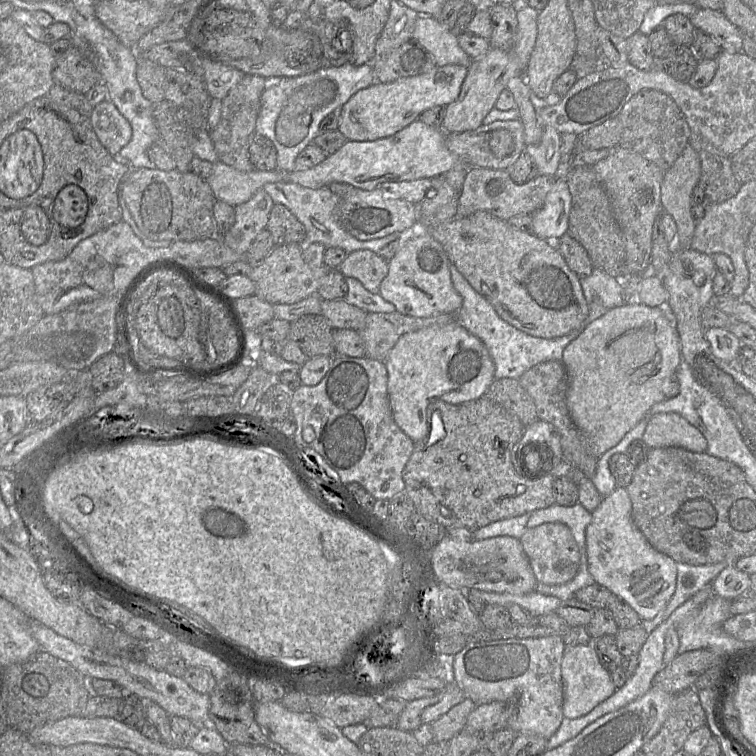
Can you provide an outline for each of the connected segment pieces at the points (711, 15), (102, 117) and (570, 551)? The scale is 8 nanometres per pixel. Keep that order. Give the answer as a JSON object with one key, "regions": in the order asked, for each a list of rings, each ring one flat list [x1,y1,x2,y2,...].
{"regions":[[[698,8,690,16,690,21,696,29,709,34,720,45,722,50,729,53,742,52,742,31,721,10]],[[108,98,93,107,90,120,98,139,112,156,119,155,120,150,131,140,132,128,130,123]],[[559,522,544,523,527,528,520,542,526,553,537,582,560,585,572,580,580,565,580,552,570,529]]]}

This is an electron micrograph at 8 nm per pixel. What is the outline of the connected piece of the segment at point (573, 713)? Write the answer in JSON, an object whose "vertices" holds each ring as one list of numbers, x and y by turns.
{"vertices":[[592,643,565,647,561,661,561,678,563,684,562,712,564,718,568,719,586,715,616,691,610,673,600,664]]}

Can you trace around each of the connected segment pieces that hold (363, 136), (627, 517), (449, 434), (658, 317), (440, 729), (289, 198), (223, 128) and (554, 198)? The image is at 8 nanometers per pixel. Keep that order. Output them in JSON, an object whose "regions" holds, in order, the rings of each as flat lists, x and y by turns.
{"regions":[[[449,64,437,66,432,71,417,75,399,78,390,83,381,83,375,81,367,88,355,93,342,107,338,130,352,141,375,141,381,138,392,136,419,119,420,115,427,109,434,106,448,106,454,102,462,88,462,84,467,75,468,67]],[[623,487,603,497,598,507,591,512,591,521,585,531,588,569,594,581,626,601,642,621,653,619,673,596,676,588,676,562,654,549,632,519,632,507,628,493]],[[485,395,478,399,463,402,461,404,449,404,442,400,432,400,427,406,427,420,428,435,421,441,413,442,413,452,402,471,402,478,405,483,404,491,413,502,415,511,425,519,438,523,445,528,465,527,469,530,476,530,495,521,520,516,525,513,531,513,534,510,546,508,556,503,553,487,555,477,541,465,541,461,535,460,531,453,528,453,526,457,525,454,523,454,519,463,514,462,514,464,512,464,511,462,511,451,522,438,525,429,525,425,513,412,489,399]],[[628,300,590,322,565,347,561,363,567,374,566,405,592,456,599,458,617,445,654,404,672,397,671,377,680,361,678,332,667,305,650,307,635,300]],[[466,698,461,703,453,706,448,712,433,721,433,742,448,742,460,733,466,724,467,717,476,707,476,703]],[[276,182,267,183,262,187,271,197,274,204,282,204,303,224,306,231,306,243,320,243,327,248,340,248,347,254,357,250,370,250,378,253,389,243,405,239,407,234,392,233,383,238,373,240,359,240,349,234,336,220,335,208,341,198,330,191,329,187,310,189,296,183]],[[245,74,221,101,220,121,209,132,219,161,241,172,250,172,255,169,250,161,249,142,250,136,256,130,256,121,261,109,261,95,266,88,267,79,259,75]],[[564,174,556,177,543,205,531,214,532,233,546,241,556,241,568,233,571,194]]]}

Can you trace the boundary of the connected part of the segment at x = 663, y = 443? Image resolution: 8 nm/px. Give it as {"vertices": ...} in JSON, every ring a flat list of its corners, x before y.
{"vertices":[[674,412,652,415,647,422,641,440,650,449,679,447,697,453,705,452,707,449,707,441,702,433]]}

